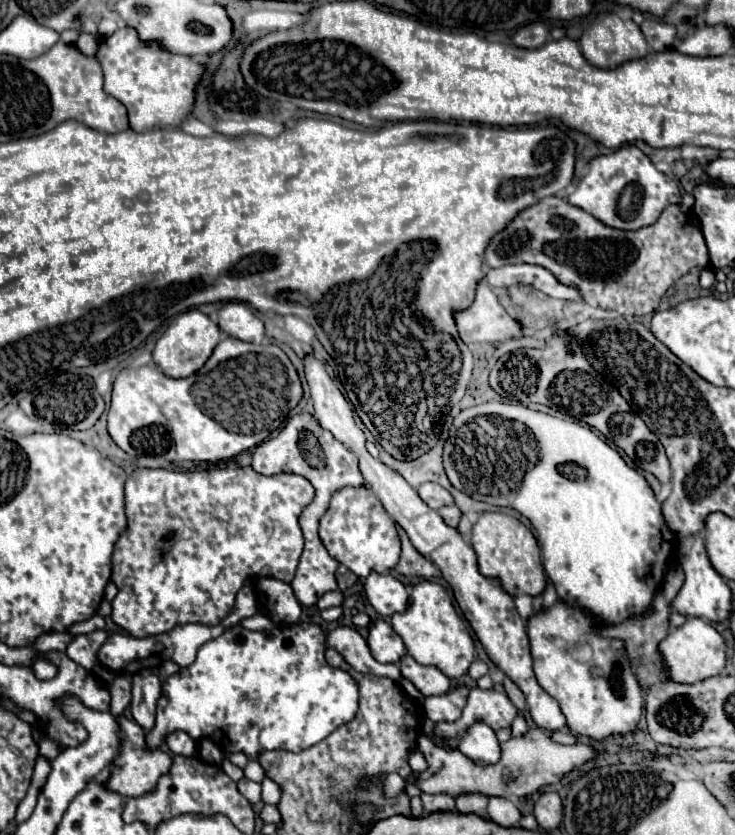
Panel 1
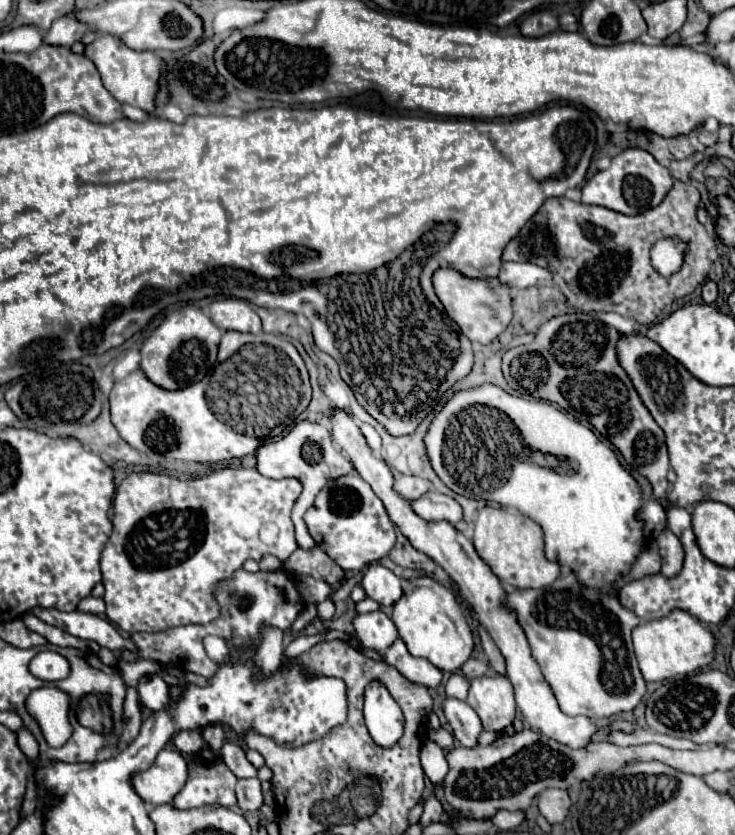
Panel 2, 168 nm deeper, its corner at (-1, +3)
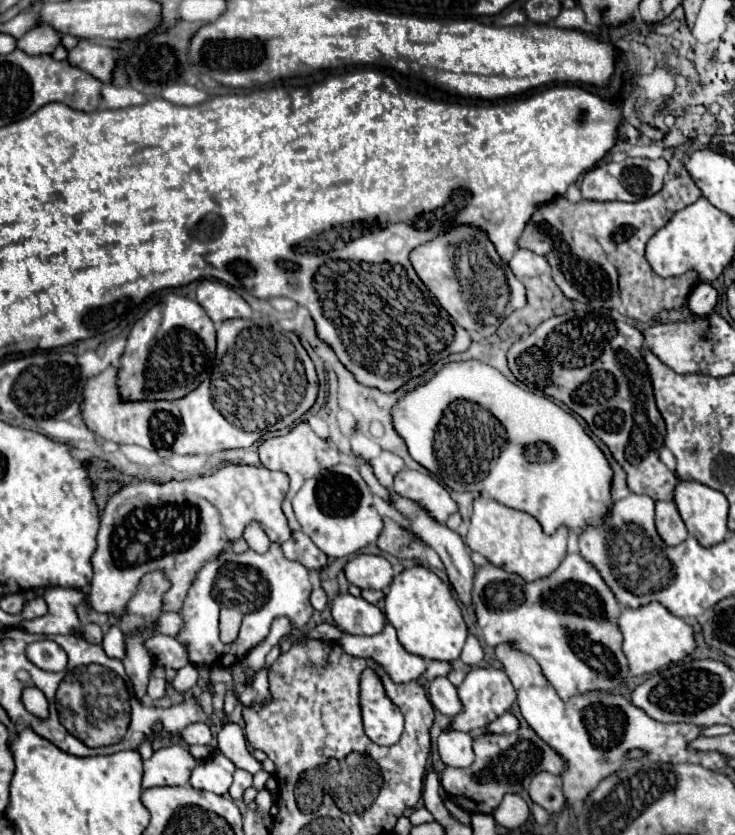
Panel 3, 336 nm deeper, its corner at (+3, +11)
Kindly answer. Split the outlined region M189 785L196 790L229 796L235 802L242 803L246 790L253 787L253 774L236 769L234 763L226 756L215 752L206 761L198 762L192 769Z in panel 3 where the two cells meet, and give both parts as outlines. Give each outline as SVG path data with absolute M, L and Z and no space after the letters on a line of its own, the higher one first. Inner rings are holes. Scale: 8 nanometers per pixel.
M215 752L206 761L198 762L192 769L189 785L196 790L210 791L227 797L236 770L232 761Z
M237 769L233 774L228 796L235 802L242 803L244 794L250 787L253 787L253 774L246 772L246 770Z

